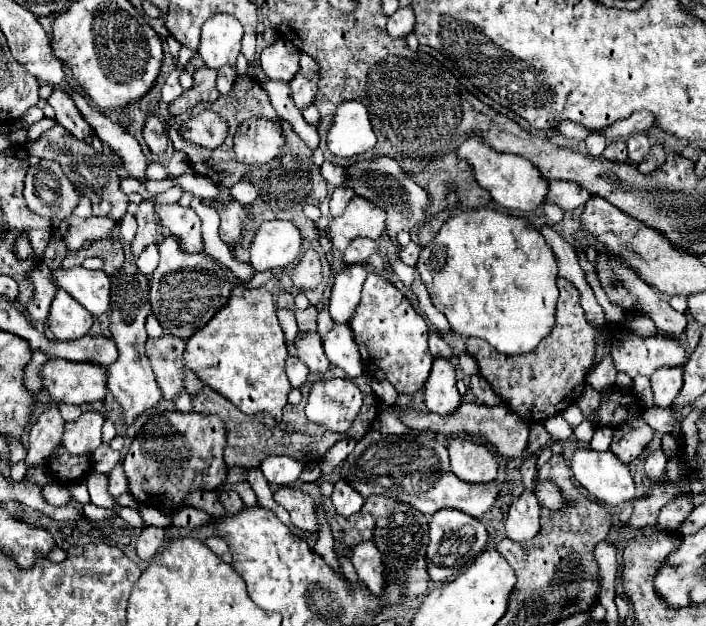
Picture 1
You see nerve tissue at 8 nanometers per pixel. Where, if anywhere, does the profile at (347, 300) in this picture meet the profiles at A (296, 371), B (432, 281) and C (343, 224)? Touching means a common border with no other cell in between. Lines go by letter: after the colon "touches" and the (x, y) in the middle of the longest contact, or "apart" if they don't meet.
A: apart
B: apart
C: apart

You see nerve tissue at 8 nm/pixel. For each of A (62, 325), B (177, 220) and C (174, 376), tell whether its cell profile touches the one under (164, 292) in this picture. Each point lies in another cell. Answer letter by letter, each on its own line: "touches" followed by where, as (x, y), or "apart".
A: apart
B: touches (184, 251)
C: touches (176, 335)

